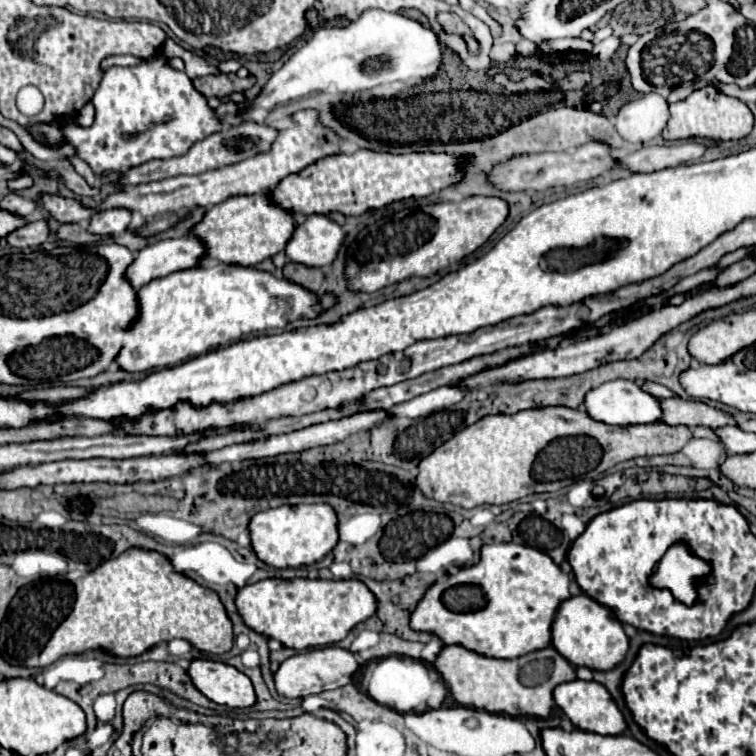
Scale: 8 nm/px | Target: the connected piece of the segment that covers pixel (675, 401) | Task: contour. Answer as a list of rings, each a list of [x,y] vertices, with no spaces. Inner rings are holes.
[[[661,398],[661,418],[667,426],[709,426],[719,428],[727,424],[737,424],[725,412],[707,406],[699,400],[681,400],[681,398]]]

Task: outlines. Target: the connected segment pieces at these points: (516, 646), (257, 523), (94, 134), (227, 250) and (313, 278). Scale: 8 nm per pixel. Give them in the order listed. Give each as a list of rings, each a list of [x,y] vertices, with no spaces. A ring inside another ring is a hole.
[[[513,542],[487,544],[481,546],[477,564],[459,568],[457,574],[447,576],[445,580],[437,580],[433,586],[429,586],[425,598],[421,598],[409,616],[409,624],[413,630],[439,636],[443,644],[459,644],[467,650],[491,658],[519,658],[527,652],[541,650],[551,644],[551,622],[555,618],[555,610],[569,596],[569,576],[563,574],[547,554]],[[449,588],[453,588],[453,608],[445,606],[443,602],[443,594]]]
[[[301,504],[279,506],[255,514],[249,520],[251,546],[257,558],[273,568],[297,568],[309,566],[325,558],[337,544],[337,514],[329,504]]]
[[[153,56],[133,68],[111,66],[91,102],[95,106],[93,124],[87,128],[63,126],[63,130],[65,142],[75,148],[75,156],[85,160],[97,176],[103,176],[103,172],[125,174],[129,168],[155,158],[181,156],[195,142],[221,130],[205,96],[195,90],[185,72],[171,68],[165,56]]]
[[[269,194],[233,196],[213,208],[209,208],[199,224],[191,228],[191,234],[205,246],[205,258],[217,258],[219,262],[229,262],[237,266],[255,266],[265,258],[275,256],[285,248],[295,228],[293,216],[275,206]]]
[[[287,262],[283,266],[283,278],[289,278],[289,282],[297,282],[299,286],[313,290],[313,294],[317,294],[325,282],[325,274],[319,268],[307,268],[295,262]]]

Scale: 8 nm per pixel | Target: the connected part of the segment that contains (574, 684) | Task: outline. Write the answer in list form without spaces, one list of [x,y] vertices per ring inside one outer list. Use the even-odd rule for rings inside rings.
[[[571,680],[571,682],[563,682],[553,690],[553,698],[555,704],[565,710],[567,718],[573,722],[573,726],[587,730],[587,732],[597,732],[597,734],[623,734],[625,732],[625,720],[623,714],[619,712],[617,704],[613,702],[611,694],[607,692],[607,688],[595,680],[585,682],[585,680]]]

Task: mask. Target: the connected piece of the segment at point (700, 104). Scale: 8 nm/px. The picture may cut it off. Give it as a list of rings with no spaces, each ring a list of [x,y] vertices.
[[[707,86],[703,90],[693,92],[687,100],[669,104],[669,122],[663,130],[663,138],[665,140],[707,138],[713,142],[725,142],[725,140],[745,138],[751,132],[751,128],[753,128],[753,114],[745,102],[721,94],[713,86]]]

